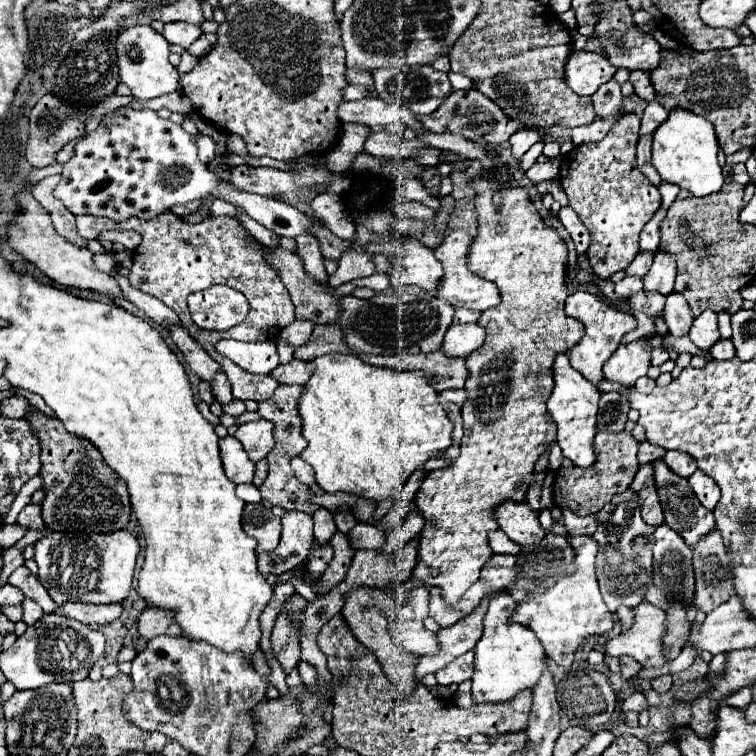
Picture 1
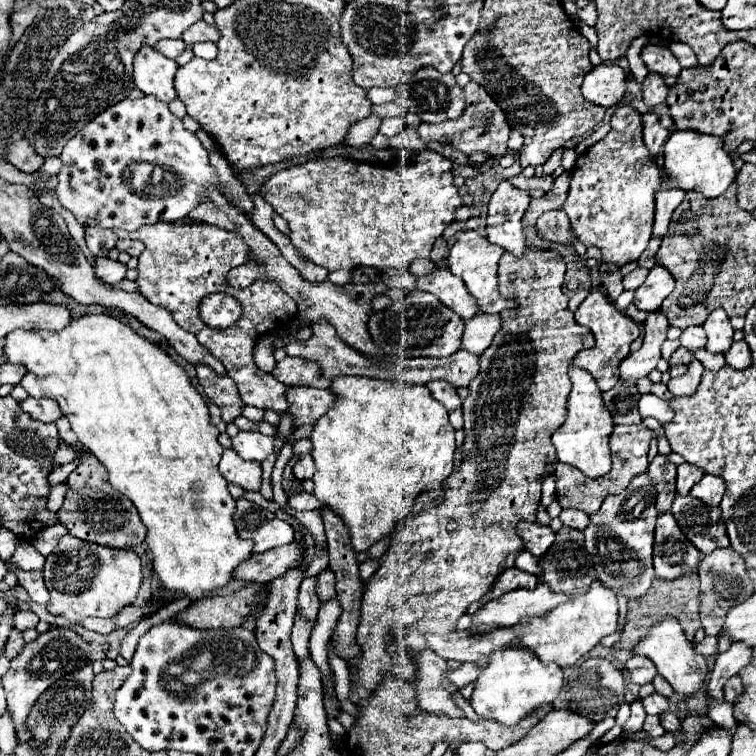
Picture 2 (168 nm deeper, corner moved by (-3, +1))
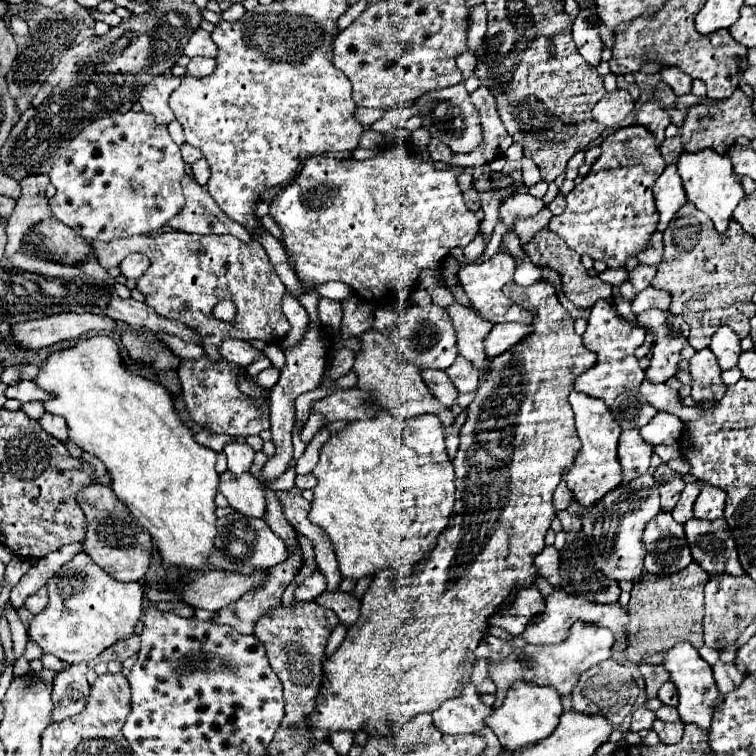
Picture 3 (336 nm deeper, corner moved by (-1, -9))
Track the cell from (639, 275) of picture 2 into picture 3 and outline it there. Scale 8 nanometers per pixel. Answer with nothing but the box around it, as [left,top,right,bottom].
[629,264,655,292]

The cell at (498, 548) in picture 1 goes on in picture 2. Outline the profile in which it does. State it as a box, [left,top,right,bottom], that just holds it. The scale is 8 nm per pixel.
[515,550,541,576]

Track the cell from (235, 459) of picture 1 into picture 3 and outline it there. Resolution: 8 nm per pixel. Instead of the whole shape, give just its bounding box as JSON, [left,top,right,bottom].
[219,470,263,518]

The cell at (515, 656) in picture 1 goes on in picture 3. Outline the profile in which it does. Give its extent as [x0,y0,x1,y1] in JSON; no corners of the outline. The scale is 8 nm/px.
[485,682,563,752]

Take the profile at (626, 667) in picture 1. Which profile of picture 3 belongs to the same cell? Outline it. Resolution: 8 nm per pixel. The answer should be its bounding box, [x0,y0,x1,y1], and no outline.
[639,664,669,698]

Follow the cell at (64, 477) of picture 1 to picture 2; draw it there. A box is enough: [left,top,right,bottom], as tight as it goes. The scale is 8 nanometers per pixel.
[59,454,145,550]

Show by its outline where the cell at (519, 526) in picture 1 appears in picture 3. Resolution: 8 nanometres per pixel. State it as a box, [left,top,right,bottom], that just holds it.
[535,546,559,586]

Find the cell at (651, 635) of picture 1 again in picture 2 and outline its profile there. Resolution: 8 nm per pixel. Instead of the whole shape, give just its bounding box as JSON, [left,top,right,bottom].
[635,618,709,696]

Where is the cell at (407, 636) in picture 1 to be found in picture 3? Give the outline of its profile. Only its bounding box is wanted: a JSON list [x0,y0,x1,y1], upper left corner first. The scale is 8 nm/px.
[489,622,615,706]

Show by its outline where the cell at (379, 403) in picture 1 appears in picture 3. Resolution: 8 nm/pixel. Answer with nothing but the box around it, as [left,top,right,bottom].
[309,408,455,580]

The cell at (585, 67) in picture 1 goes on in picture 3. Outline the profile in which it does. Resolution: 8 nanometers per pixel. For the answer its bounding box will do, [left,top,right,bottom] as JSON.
[593,90,633,128]

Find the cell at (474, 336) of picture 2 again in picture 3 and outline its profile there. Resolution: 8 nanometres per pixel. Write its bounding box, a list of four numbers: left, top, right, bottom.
[483,324,531,358]

